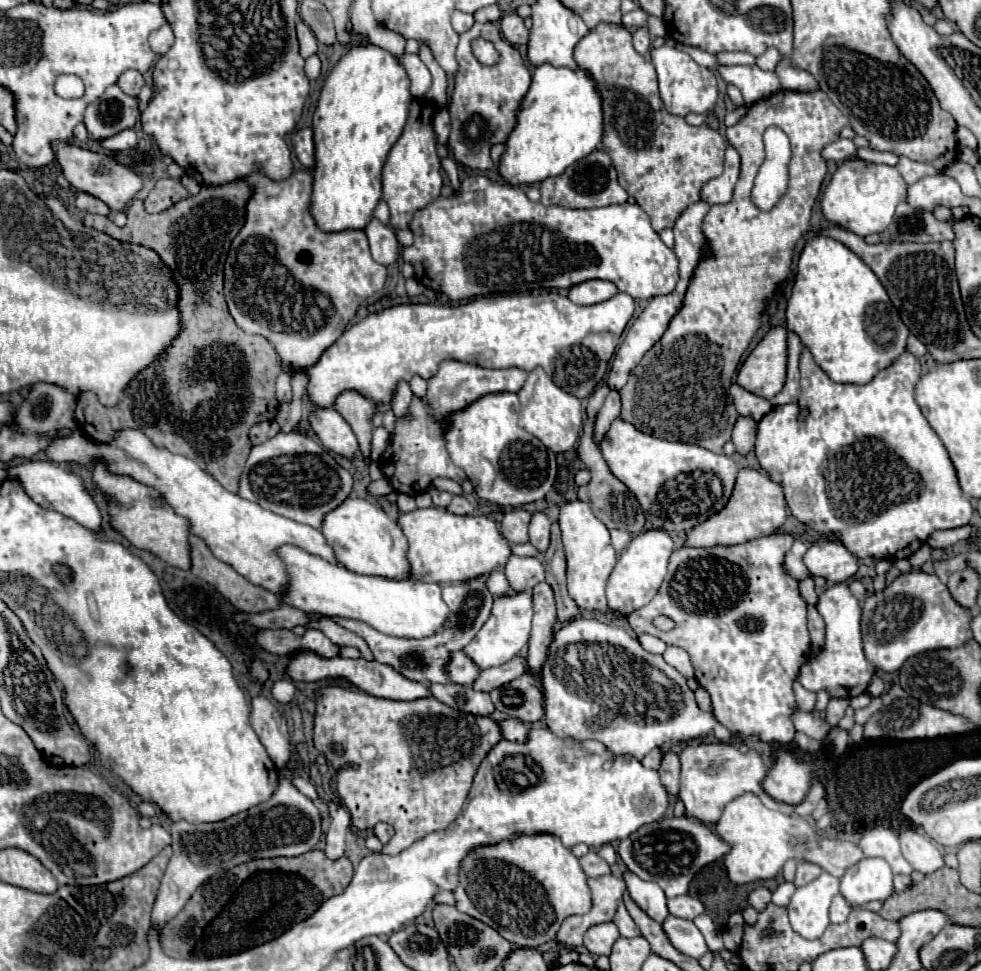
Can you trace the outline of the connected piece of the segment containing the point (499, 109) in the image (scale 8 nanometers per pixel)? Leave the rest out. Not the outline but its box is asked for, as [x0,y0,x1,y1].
[448,23,532,171]

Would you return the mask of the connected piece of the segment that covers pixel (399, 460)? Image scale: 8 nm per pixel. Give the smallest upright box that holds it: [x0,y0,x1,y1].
[380,361,528,495]

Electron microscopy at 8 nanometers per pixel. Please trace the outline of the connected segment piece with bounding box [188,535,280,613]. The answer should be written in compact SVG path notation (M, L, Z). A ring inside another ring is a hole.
M190 535L190 537L188 537L188 543L190 543L190 559L192 559L190 571L192 571L196 577L200 577L200 579L204 579L206 583L210 583L212 587L216 587L236 609L248 611L248 613L260 613L260 611L276 609L276 607L280 605L274 593L270 593L268 589L264 589L264 587L260 587L260 585L252 585L248 579L240 577L240 573L236 573L228 563L216 559L216 557L212 555L212 551L204 545L204 541L200 541L198 537Z

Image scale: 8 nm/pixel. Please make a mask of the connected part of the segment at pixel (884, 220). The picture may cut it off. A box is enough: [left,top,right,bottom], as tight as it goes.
[820,159,906,237]

